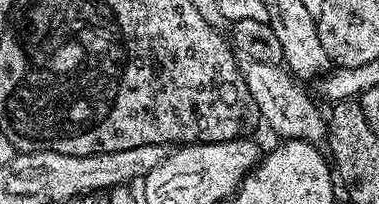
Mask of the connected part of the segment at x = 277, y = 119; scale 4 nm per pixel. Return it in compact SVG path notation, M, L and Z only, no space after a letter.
M241 58L239 65L243 80L247 80L247 89L251 91L251 96L255 96L255 104L261 113L261 122L269 125L278 134L278 139L314 144L326 141L326 115L323 110L321 114L320 108L313 103L314 95L309 95L301 87L304 85L284 65L259 64L250 58Z

